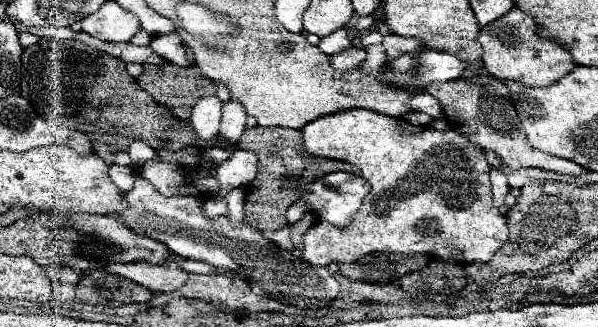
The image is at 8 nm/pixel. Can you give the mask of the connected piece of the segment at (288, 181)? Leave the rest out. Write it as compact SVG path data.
M247 128L237 144L241 150L251 150L257 154L257 176L245 186L245 220L257 228L283 228L287 226L287 208L299 200L305 188L323 174L347 170L351 174L361 174L357 166L341 160L329 160L311 156L301 146L301 132L289 128Z

